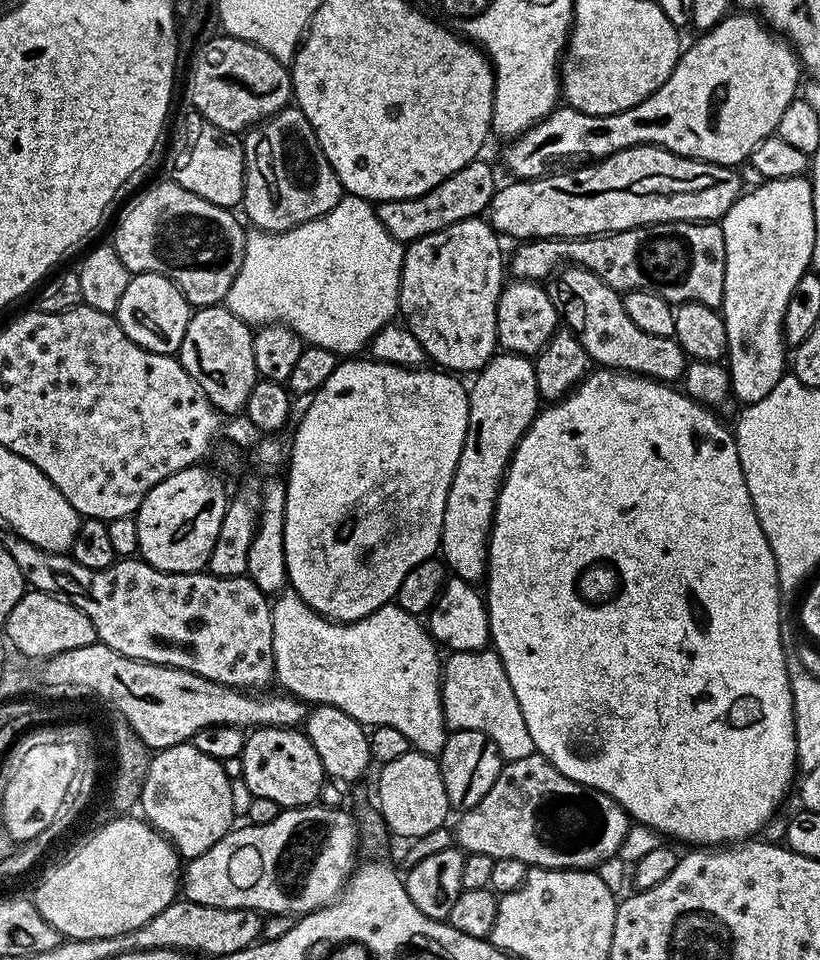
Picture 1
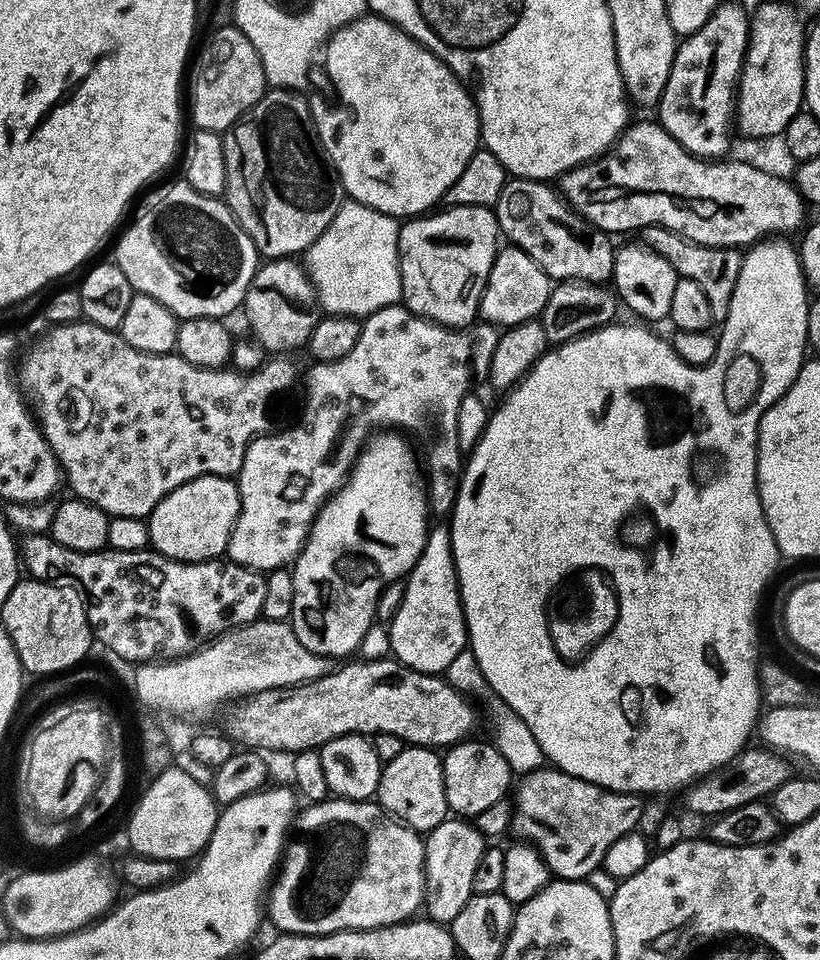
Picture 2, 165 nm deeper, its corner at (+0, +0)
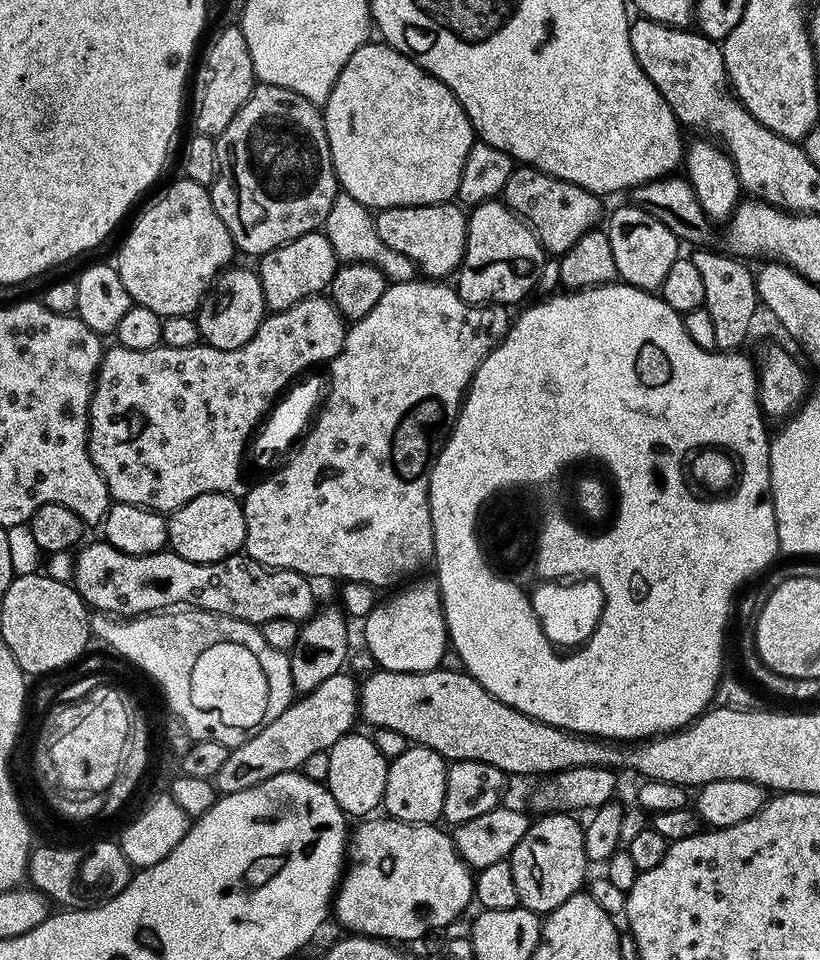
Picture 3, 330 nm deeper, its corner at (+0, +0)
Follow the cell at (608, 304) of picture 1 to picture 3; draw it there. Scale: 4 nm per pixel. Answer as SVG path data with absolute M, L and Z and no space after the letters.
M513 167L510 179L506 181L502 199L513 212L522 217L534 230L545 253L559 258L563 256L582 234L593 231L600 220L601 197L588 192L574 182L566 182L557 176L546 174L537 168Z

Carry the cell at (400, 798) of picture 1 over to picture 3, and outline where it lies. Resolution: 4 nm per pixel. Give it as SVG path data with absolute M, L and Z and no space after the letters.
M410 746L402 758L388 765L383 811L391 819L407 824L436 824L443 817L446 802L448 764L444 757L423 746Z

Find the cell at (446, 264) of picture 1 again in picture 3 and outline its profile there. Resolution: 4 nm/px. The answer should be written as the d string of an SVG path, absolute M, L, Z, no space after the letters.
M459 203L381 208L375 213L374 219L378 238L382 238L385 246L410 258L410 262L415 264L425 277L448 278L459 269L466 250L468 233L468 218L465 209Z

